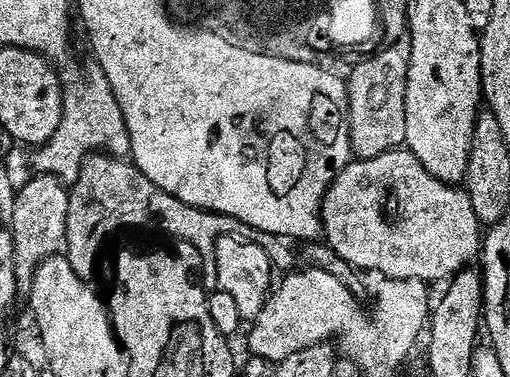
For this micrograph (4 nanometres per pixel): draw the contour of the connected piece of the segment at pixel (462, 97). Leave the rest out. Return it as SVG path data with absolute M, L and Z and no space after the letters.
M462 16L455 20L455 24L449 18L447 30L421 26L419 22L407 24L407 43L410 50L407 90L404 96L404 109L407 112L405 144L408 151L419 158L420 164L433 177L454 186L460 185L467 176L475 125L484 95L481 84L481 49L475 46L479 36L467 24Z

